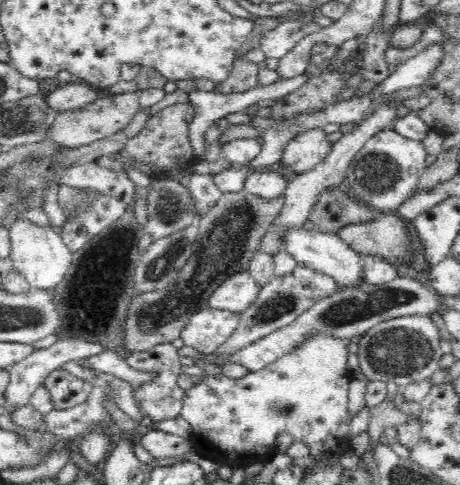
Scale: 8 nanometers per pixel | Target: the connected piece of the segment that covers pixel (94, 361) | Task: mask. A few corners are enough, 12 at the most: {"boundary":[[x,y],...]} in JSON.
{"boundary":[[107,348],[89,356],[91,369],[129,382],[132,388],[159,373],[139,372],[121,352]]}

